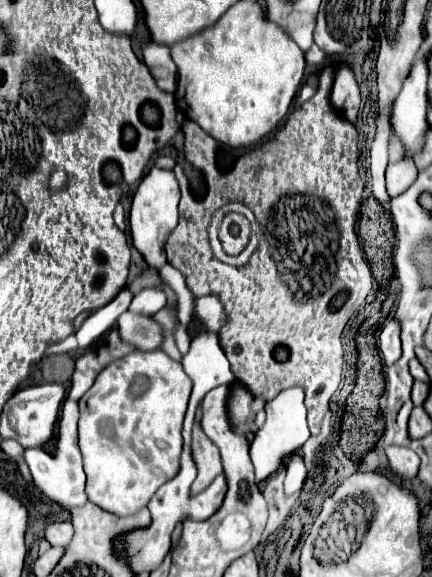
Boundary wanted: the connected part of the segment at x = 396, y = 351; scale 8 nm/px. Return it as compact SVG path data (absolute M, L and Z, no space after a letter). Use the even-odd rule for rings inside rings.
M388 318L384 322L378 334L378 348L386 366L394 364L400 358L400 322L396 318Z

